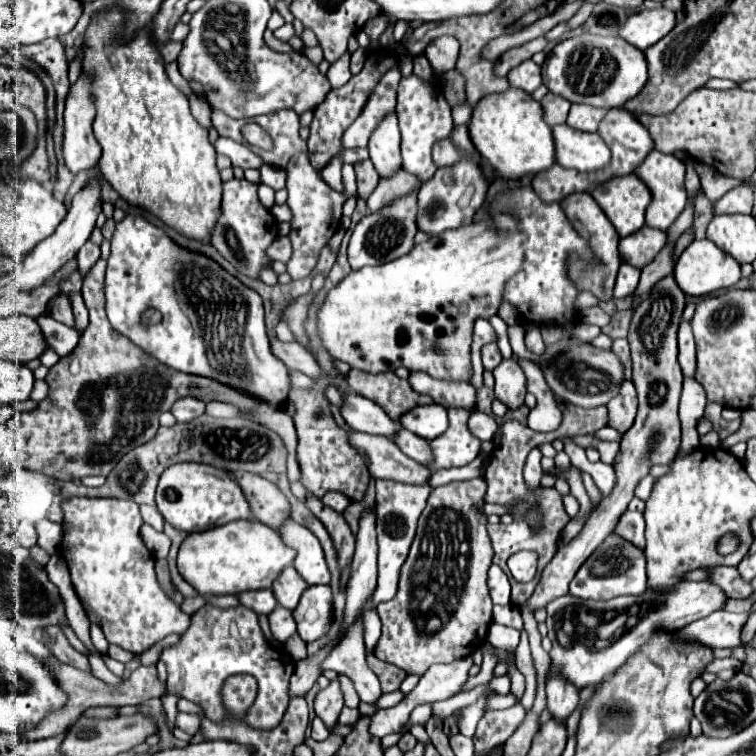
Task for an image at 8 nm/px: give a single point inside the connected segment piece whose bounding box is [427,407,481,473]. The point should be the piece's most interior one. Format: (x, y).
(456, 447)

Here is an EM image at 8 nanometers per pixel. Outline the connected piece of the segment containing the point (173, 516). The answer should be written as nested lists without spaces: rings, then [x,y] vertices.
[[[177,463],[161,473],[157,487],[157,509],[179,531],[205,531],[235,519],[249,519],[251,509],[243,489],[229,473],[217,471],[205,463]]]

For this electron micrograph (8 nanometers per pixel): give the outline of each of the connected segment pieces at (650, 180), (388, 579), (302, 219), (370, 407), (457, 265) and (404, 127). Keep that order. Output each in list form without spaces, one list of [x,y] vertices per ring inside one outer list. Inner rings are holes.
[[[651,151],[647,155],[647,159],[637,167],[635,175],[651,189],[653,201],[647,207],[645,213],[645,223],[649,227],[657,227],[661,231],[667,231],[669,225],[681,215],[681,211],[687,205],[687,191],[685,191],[685,165],[681,159],[677,159],[675,155],[665,155],[659,151]]]
[[[389,479],[377,481],[377,541],[379,541],[379,585],[373,595],[375,605],[389,601],[397,593],[397,581],[399,581],[399,569],[407,559],[411,541],[415,537],[417,519],[425,507],[425,501],[429,497],[431,487],[429,485],[411,485],[411,483],[399,483]]]
[[[283,109],[271,115],[259,115],[251,119],[253,123],[261,125],[275,141],[275,149],[271,153],[265,153],[259,149],[259,157],[263,159],[265,165],[279,167],[287,173],[287,205],[293,211],[293,221],[291,221],[291,245],[293,245],[293,255],[287,263],[287,273],[291,279],[305,279],[311,275],[315,269],[319,251],[327,245],[331,235],[339,229],[339,219],[341,219],[341,207],[345,203],[345,197],[339,191],[333,191],[321,177],[319,173],[309,165],[307,161],[307,143],[299,137],[299,115],[291,109]]]
[[[353,391],[343,395],[341,415],[353,431],[363,431],[363,433],[393,437],[401,427],[397,421],[391,421],[389,415],[379,405],[375,405],[367,397],[355,395]]]
[[[497,215],[491,221],[477,221],[471,227],[459,227],[445,231],[443,235],[431,237],[425,243],[419,243],[413,247],[411,253],[391,261],[383,263],[377,267],[363,267],[357,271],[351,271],[345,279],[341,279],[323,299],[319,311],[317,311],[317,333],[321,337],[323,347],[329,351],[333,359],[349,363],[353,369],[361,369],[367,373],[383,373],[383,371],[393,371],[397,367],[407,367],[409,371],[425,371],[431,377],[439,379],[453,379],[453,381],[469,381],[471,375],[471,361],[469,361],[469,347],[471,347],[471,335],[473,335],[473,323],[475,319],[489,319],[491,315],[497,313],[501,301],[503,301],[503,287],[505,281],[515,275],[521,269],[523,263],[523,239],[517,233],[517,221],[509,215]]]
[[[417,75],[403,77],[397,89],[397,117],[401,127],[401,157],[403,157],[403,169],[411,175],[415,175],[421,183],[433,177],[437,171],[435,161],[431,157],[431,149],[439,139],[447,139],[453,129],[451,119],[451,105],[441,93],[439,81],[425,81]]]

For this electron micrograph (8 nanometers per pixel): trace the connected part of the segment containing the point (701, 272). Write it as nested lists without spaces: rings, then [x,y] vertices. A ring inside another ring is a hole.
[[[703,239],[703,241],[693,241],[681,253],[673,275],[675,275],[675,281],[677,281],[677,285],[681,287],[683,293],[687,293],[687,295],[707,295],[711,291],[733,287],[741,279],[741,265],[731,255],[721,251],[713,241]]]

